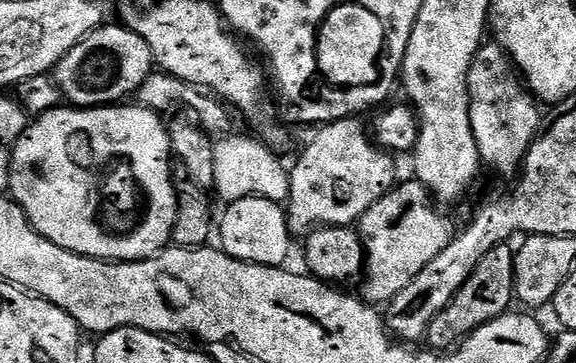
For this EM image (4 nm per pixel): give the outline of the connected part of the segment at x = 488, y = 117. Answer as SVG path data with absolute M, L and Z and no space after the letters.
M495 44L481 45L480 51L474 56L474 64L470 64L468 73L468 95L470 128L478 144L481 163L504 178L515 179L529 148L541 133L541 103L528 89L508 53Z

